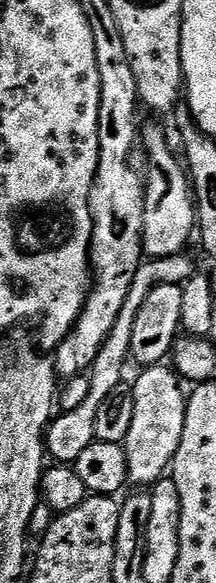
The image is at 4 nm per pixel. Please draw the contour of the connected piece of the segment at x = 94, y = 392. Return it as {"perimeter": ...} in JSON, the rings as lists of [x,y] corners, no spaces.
{"perimeter":[[[182,252],[172,257],[153,257],[140,262],[138,271],[134,275],[134,283],[130,283],[130,295],[126,295],[126,301],[122,303],[122,309],[118,311],[116,322],[92,363],[90,370],[92,382],[88,385],[88,394],[69,413],[64,413],[61,417],[59,414],[46,430],[46,453],[53,462],[75,463],[78,455],[82,455],[82,451],[86,451],[86,447],[90,447],[96,440],[94,415],[98,415],[98,406],[102,404],[102,399],[106,399],[110,391],[121,388],[120,376],[124,373],[124,364],[129,364],[130,361],[130,334],[134,331],[134,319],[142,303],[146,303],[146,295],[150,295],[154,287],[181,286],[194,276],[197,272],[196,265],[188,256],[187,252]]]}

